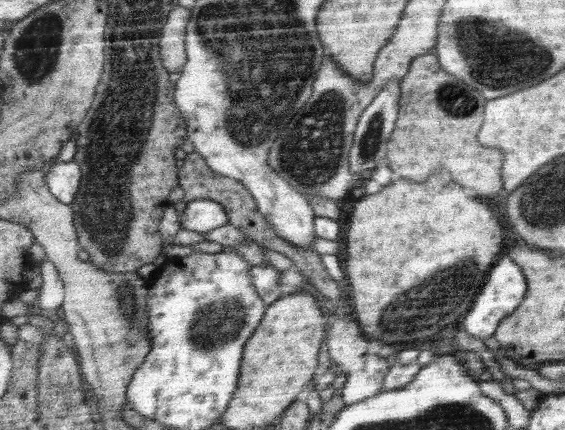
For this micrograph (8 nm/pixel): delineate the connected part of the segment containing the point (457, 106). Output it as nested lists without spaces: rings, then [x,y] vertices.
[[[434,51],[415,58],[400,84],[402,118],[398,118],[398,130],[390,138],[388,166],[398,176],[416,182],[424,182],[436,168],[446,168],[454,174],[454,182],[474,188],[480,196],[502,190],[502,150],[484,150],[476,140],[486,104],[482,94],[472,88],[468,90],[462,80],[442,69]]]

